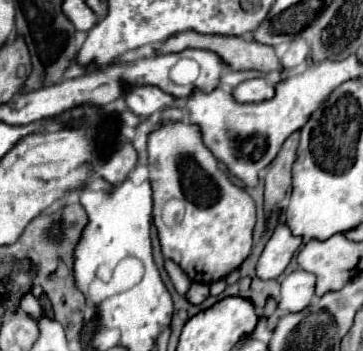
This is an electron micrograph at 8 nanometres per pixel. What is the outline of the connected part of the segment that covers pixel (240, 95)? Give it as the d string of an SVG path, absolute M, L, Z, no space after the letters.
M256 78L256 80L246 80L244 84L236 86L234 96L240 102L262 102L262 100L270 100L274 98L274 84L266 82L264 78Z

